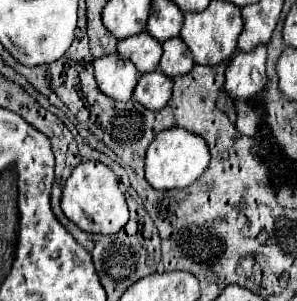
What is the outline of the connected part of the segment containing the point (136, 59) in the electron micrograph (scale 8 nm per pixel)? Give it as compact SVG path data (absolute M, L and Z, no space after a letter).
M147 31L121 39L117 45L117 51L129 59L139 73L149 73L157 69L157 63L161 59L161 43L153 39Z

